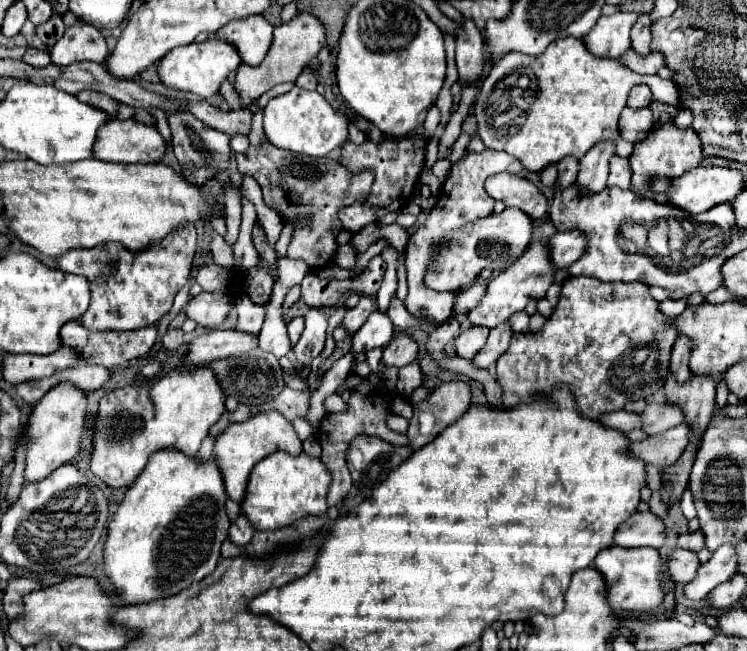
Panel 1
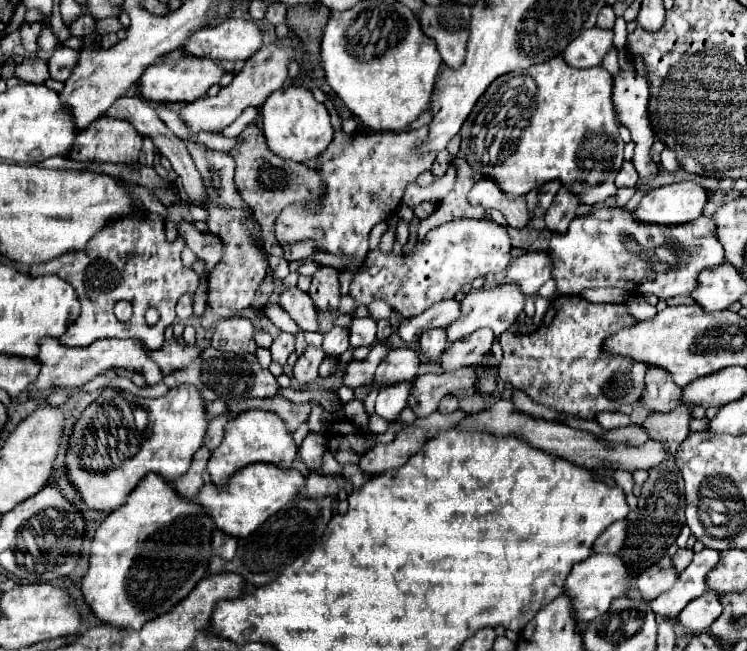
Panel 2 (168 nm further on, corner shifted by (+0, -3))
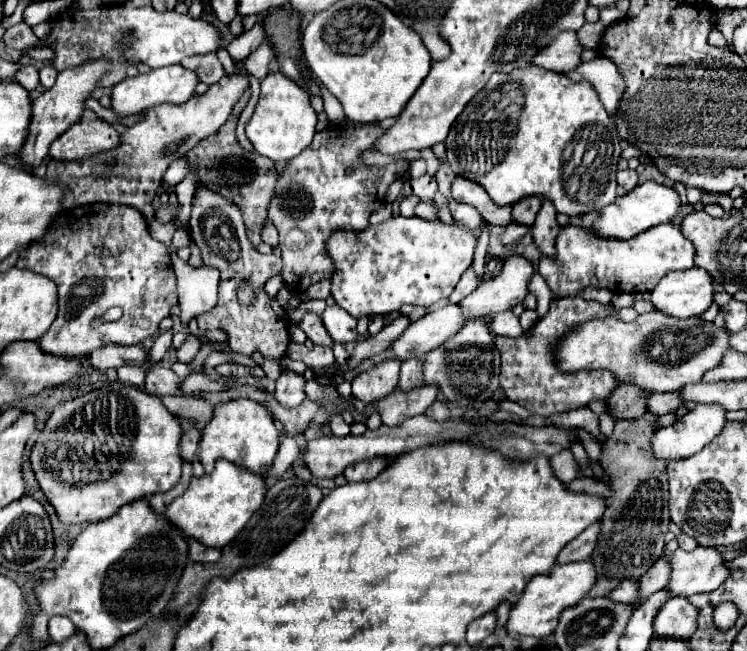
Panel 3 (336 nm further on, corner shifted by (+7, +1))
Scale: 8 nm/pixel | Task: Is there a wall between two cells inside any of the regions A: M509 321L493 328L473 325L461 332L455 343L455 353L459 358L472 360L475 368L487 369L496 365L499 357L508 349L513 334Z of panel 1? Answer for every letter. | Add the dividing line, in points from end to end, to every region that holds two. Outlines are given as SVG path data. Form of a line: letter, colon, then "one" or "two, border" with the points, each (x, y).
A: two, border (489, 328), (486, 342), (470, 359)

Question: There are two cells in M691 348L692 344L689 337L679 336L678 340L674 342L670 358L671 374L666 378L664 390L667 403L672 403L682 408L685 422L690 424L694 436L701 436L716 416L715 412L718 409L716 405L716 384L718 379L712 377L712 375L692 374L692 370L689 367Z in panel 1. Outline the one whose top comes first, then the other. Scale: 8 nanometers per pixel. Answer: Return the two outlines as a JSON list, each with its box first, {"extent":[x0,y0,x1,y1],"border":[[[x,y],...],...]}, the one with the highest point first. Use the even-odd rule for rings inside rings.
[{"extent":[670,336,692,383],"border":[[[679,336],[672,348],[670,371],[680,383],[689,381],[690,377],[692,377],[692,370],[689,367],[691,348],[691,340],[685,336]]]},{"extent":[665,374,718,436],"border":[[[673,374],[665,381],[667,403],[682,408],[685,422],[690,424],[694,436],[701,436],[716,416],[716,384],[718,379],[712,375],[692,374],[689,381],[680,383]]]}]

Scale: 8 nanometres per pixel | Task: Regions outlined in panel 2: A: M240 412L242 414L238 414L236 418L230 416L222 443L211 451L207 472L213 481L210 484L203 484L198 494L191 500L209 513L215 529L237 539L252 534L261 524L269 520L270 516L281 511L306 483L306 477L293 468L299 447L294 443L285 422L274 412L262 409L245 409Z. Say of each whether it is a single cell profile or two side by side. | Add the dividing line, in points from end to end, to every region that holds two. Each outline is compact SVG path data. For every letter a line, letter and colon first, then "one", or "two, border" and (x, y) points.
A: two, border (292, 468), (277, 467), (272, 463), (258, 461), (241, 467), (221, 483), (212, 481)

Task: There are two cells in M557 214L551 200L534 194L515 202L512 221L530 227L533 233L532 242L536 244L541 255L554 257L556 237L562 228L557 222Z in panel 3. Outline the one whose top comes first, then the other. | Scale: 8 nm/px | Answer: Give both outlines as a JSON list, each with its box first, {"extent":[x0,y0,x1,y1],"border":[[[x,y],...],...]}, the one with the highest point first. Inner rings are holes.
[{"extent":[512,194,542,227],"border":[[[537,194],[521,198],[513,205],[512,221],[532,227],[541,205],[542,197]]]},{"extent":[530,197,562,256],"border":[[[542,197],[541,209],[537,213],[536,220],[530,227],[533,233],[532,242],[536,244],[541,255],[556,256],[555,242],[562,226],[557,222],[557,210],[551,200]]]}]

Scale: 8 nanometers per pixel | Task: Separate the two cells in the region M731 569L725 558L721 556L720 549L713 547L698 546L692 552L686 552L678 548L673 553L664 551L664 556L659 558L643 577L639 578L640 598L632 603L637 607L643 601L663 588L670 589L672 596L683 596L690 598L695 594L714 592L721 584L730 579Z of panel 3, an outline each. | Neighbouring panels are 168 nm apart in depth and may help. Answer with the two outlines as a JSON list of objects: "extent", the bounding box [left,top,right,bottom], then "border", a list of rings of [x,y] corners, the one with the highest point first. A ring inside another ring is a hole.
[{"extent":[667,546,731,598],"border":[[[698,546],[692,552],[686,552],[678,548],[670,553],[672,574],[667,584],[672,596],[690,598],[695,594],[714,592],[721,584],[730,579],[731,569],[725,558],[721,556],[720,549],[713,547]]]},{"extent":[632,551,672,607],"border":[[[664,551],[664,556],[659,558],[643,577],[639,578],[640,583],[640,598],[632,603],[632,606],[637,607],[642,604],[643,601],[658,592],[658,590],[663,590],[669,584],[669,579],[671,578],[672,569],[670,562],[670,553]]]}]

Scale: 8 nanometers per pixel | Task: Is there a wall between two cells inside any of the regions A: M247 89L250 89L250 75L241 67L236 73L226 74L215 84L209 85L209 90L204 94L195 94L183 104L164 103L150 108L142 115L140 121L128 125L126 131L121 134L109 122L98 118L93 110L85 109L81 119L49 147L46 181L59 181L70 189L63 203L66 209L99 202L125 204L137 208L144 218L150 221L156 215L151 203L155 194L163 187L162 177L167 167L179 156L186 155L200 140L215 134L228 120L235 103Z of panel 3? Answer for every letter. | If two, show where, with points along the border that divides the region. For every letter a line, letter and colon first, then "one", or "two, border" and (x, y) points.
A: two, border (120, 134), (118, 146), (107, 152), (100, 152), (93, 156), (73, 160), (49, 158)

